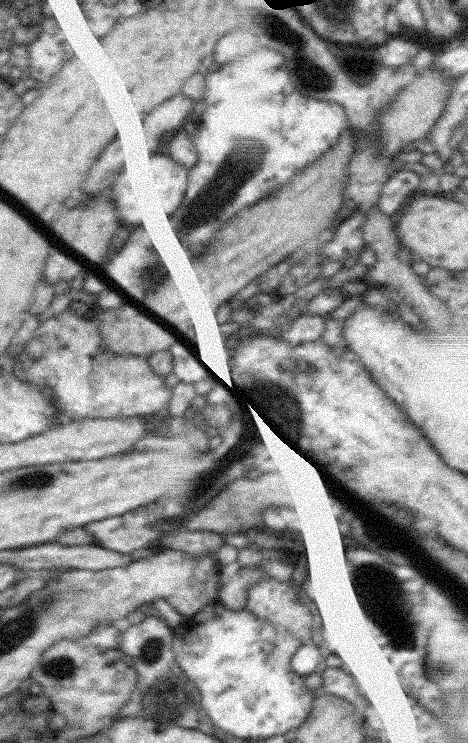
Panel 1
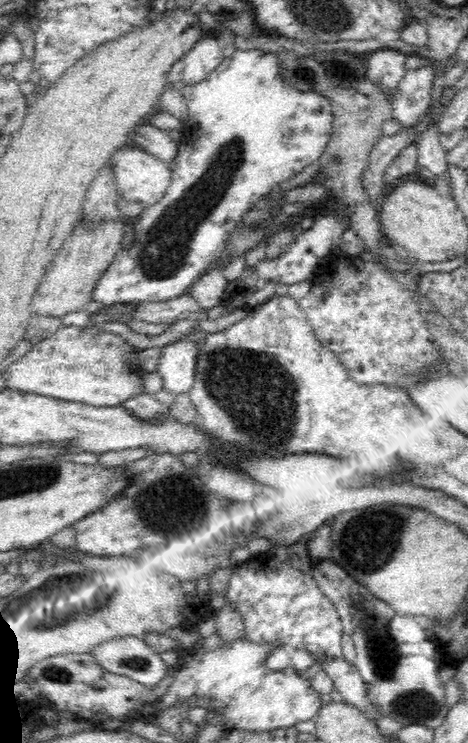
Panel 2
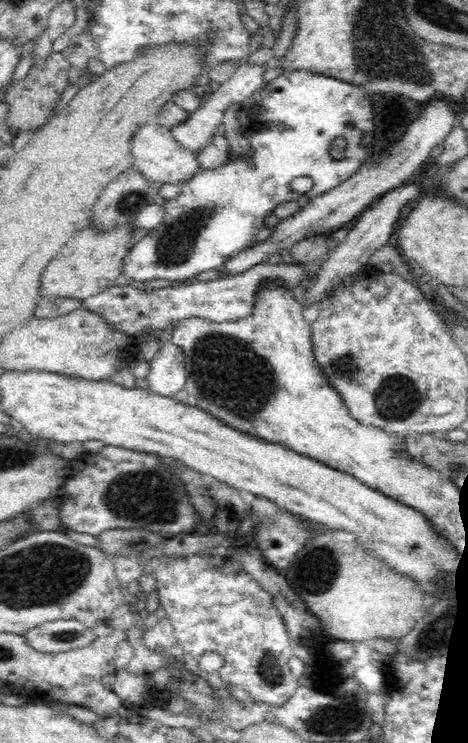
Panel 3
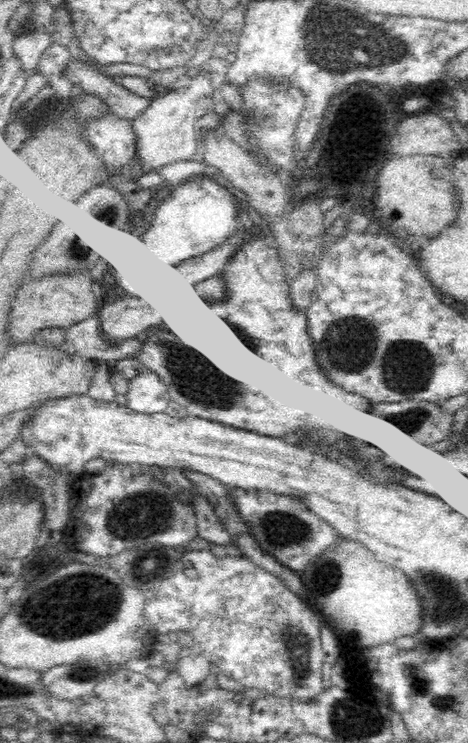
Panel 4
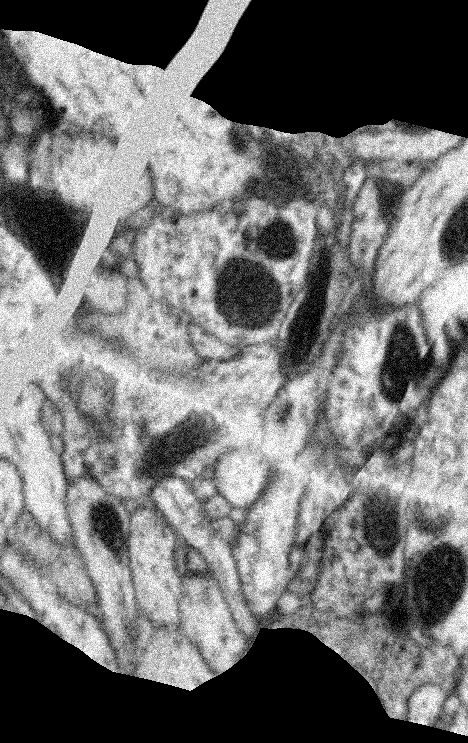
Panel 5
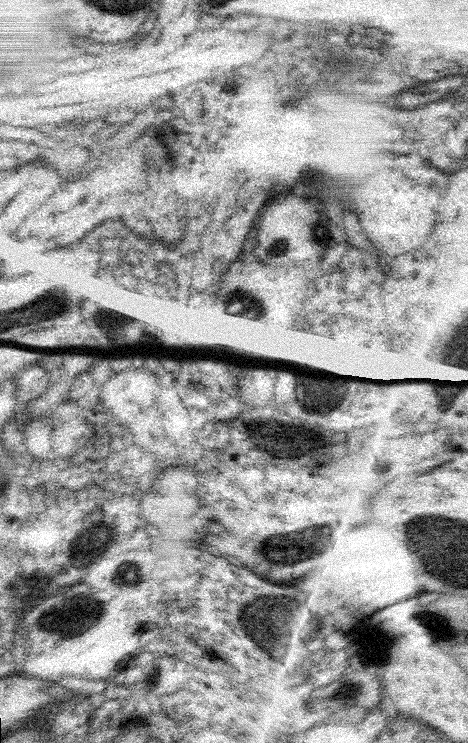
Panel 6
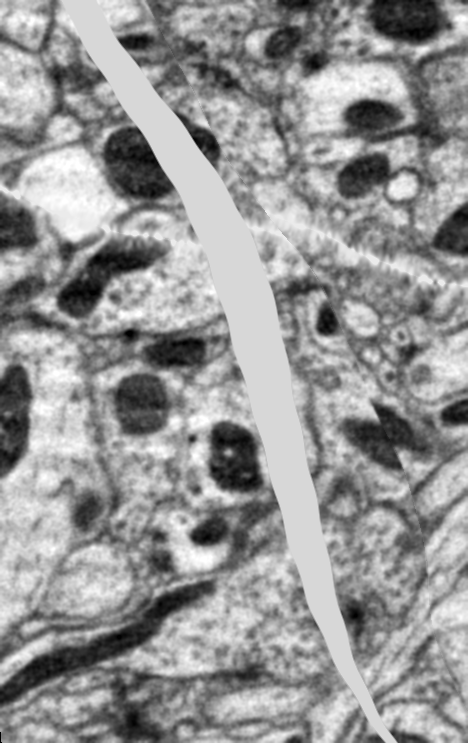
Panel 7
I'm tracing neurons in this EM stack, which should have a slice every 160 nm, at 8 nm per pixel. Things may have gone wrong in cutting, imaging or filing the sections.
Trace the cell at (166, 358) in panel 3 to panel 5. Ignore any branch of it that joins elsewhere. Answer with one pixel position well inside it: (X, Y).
(241, 477)

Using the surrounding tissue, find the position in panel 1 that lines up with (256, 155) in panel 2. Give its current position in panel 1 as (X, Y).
(267, 164)

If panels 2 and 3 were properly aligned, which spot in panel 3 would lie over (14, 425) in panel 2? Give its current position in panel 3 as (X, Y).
(15, 395)

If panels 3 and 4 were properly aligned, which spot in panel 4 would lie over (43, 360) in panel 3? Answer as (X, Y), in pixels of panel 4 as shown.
(41, 383)

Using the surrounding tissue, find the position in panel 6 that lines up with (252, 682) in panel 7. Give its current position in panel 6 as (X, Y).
(242, 77)

